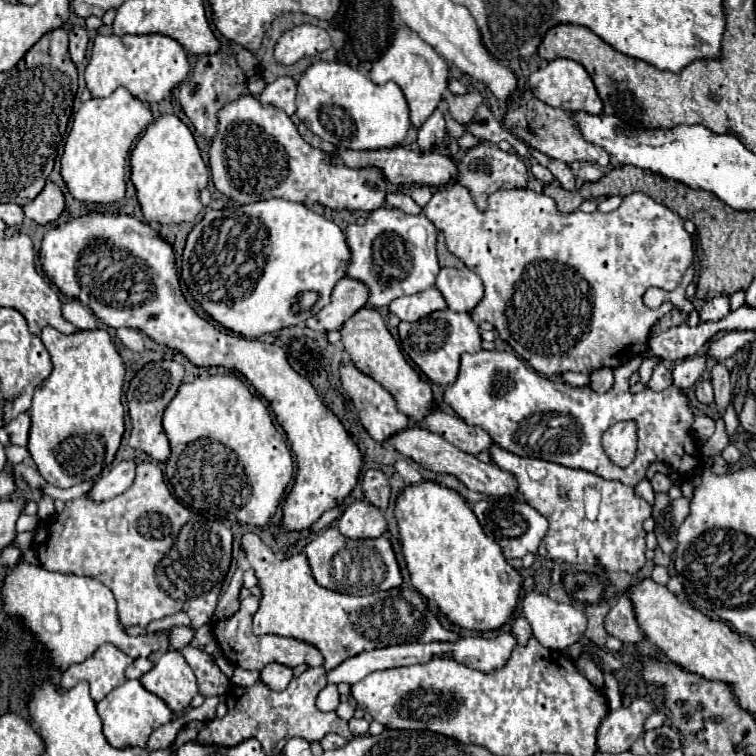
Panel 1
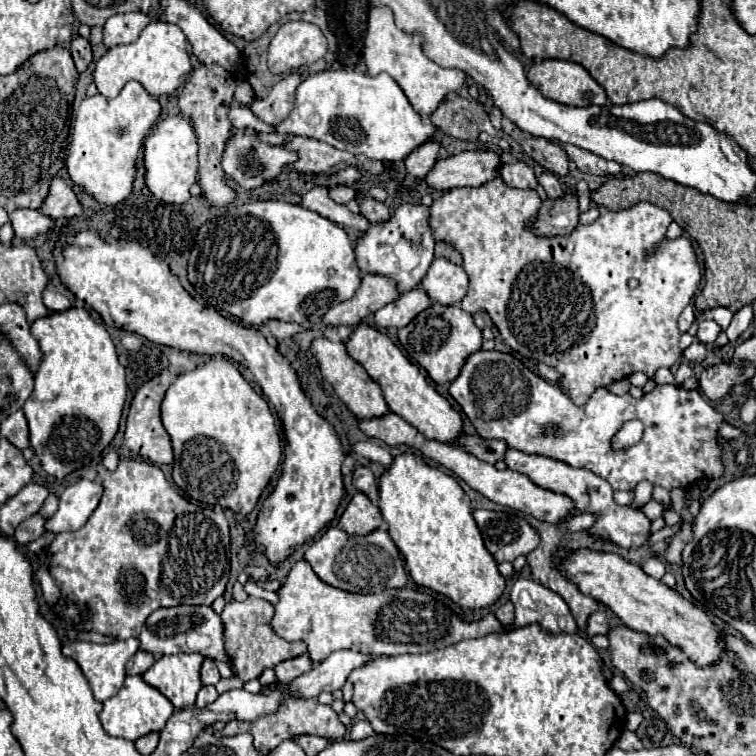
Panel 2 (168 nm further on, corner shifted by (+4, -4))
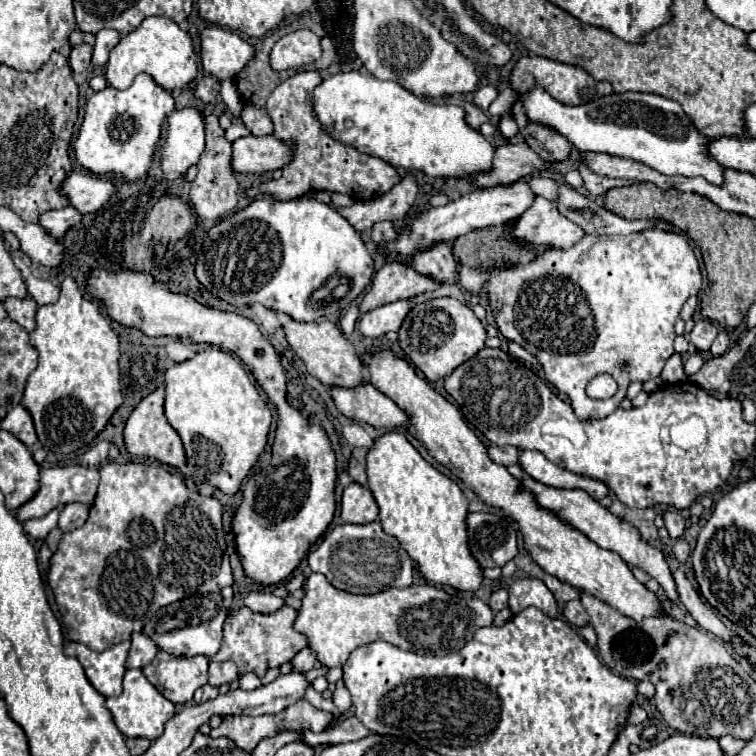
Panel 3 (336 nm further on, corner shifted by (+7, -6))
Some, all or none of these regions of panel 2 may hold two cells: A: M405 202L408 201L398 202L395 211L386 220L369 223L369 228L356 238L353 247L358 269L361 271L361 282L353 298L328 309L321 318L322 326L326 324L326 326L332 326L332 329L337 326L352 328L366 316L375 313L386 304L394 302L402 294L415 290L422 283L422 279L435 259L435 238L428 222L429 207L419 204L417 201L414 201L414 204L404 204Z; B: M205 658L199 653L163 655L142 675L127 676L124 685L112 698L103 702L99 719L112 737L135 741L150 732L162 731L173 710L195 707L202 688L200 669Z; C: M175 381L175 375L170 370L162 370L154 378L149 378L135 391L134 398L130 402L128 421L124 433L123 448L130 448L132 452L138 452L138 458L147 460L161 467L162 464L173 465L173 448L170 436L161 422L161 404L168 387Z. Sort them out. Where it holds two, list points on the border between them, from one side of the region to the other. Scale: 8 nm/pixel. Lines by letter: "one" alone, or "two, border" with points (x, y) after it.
A: two, border (361, 273), (375, 273), (387, 277), (401, 294)
B: two, border (141, 675), (148, 684), (155, 687), (175, 708)
C: one

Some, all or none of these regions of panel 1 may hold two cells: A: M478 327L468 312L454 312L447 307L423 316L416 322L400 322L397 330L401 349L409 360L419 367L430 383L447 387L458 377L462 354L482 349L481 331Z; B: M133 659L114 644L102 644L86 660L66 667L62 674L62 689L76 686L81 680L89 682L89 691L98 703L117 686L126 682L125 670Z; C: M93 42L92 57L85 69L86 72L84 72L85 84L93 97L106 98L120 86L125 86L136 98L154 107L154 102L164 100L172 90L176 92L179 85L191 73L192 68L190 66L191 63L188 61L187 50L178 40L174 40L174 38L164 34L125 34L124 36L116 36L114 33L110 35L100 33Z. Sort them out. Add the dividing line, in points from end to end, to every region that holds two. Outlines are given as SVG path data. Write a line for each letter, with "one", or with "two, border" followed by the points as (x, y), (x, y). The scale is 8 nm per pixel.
A: one
B: one
C: one

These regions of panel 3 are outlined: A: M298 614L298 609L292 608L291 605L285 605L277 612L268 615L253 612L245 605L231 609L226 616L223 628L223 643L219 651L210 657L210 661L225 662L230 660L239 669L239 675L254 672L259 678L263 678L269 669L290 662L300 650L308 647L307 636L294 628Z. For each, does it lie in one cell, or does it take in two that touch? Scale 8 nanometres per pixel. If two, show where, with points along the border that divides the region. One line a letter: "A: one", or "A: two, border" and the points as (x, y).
A: one

